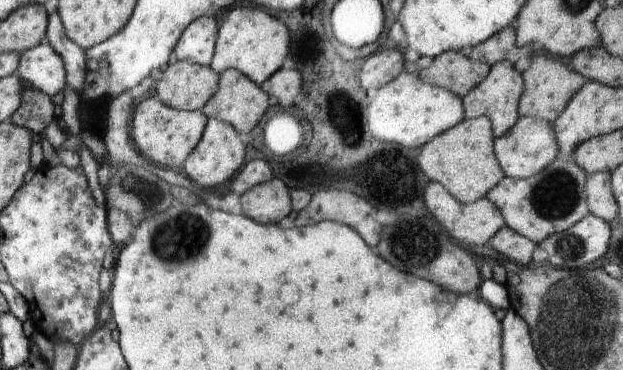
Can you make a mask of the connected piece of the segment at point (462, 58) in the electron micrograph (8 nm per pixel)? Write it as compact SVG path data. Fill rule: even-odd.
M448 50L436 56L428 68L420 69L416 72L416 75L423 82L449 90L449 92L453 92L453 94L457 94L457 96L463 98L484 78L487 78L490 68L491 65L486 62L471 60L467 52Z

